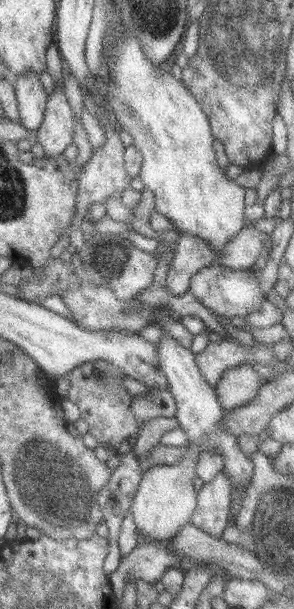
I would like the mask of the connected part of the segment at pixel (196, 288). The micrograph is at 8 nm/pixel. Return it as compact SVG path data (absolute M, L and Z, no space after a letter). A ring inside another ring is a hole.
M213 263L202 267L190 277L187 290L214 315L224 318L232 318L233 316L242 318L245 314L256 310L260 301L264 300L264 296L258 288L256 277L254 272L230 270Z

